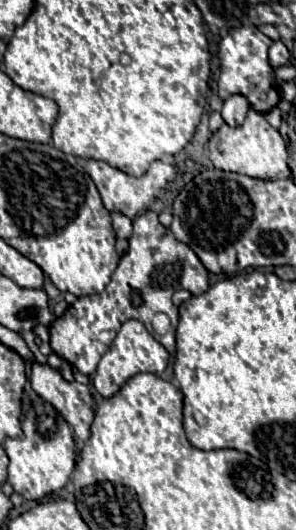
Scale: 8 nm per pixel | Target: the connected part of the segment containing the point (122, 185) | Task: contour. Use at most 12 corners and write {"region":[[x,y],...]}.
{"region":[[89,159],[105,209],[133,219],[177,179],[155,161],[143,177]]}

